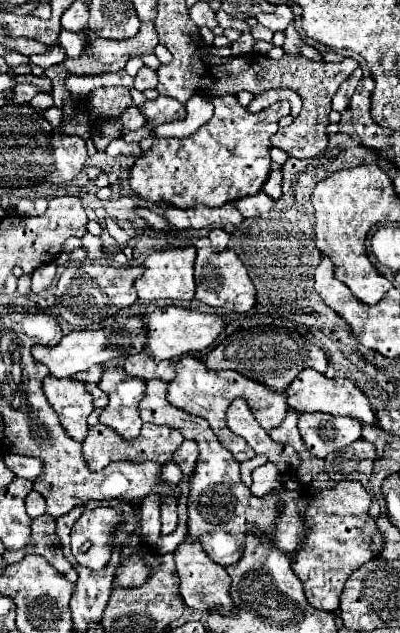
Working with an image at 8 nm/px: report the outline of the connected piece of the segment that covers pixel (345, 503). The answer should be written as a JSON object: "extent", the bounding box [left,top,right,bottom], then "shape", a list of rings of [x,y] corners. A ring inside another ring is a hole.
{"extent":[292,481,384,611],"shape":[[[340,481],[336,489],[322,489],[308,499],[308,507],[304,509],[308,531],[292,557],[292,571],[304,583],[304,593],[312,607],[336,611],[346,579],[384,549],[376,521],[368,515],[370,501],[372,497],[360,481]]]}

